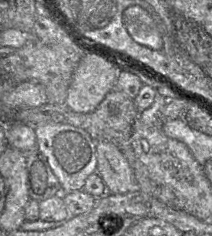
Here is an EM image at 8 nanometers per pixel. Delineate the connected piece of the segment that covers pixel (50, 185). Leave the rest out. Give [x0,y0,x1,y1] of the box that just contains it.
[26,151,63,202]

